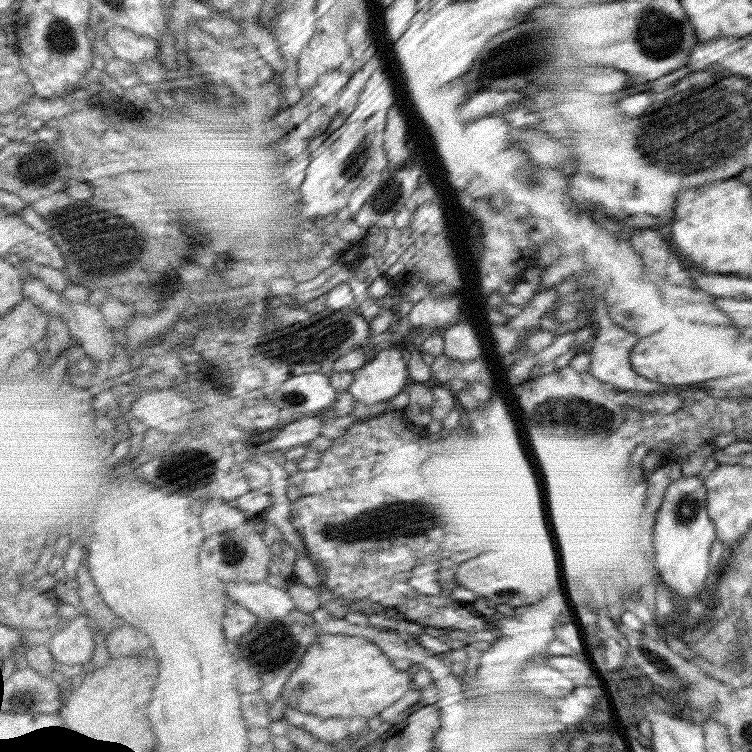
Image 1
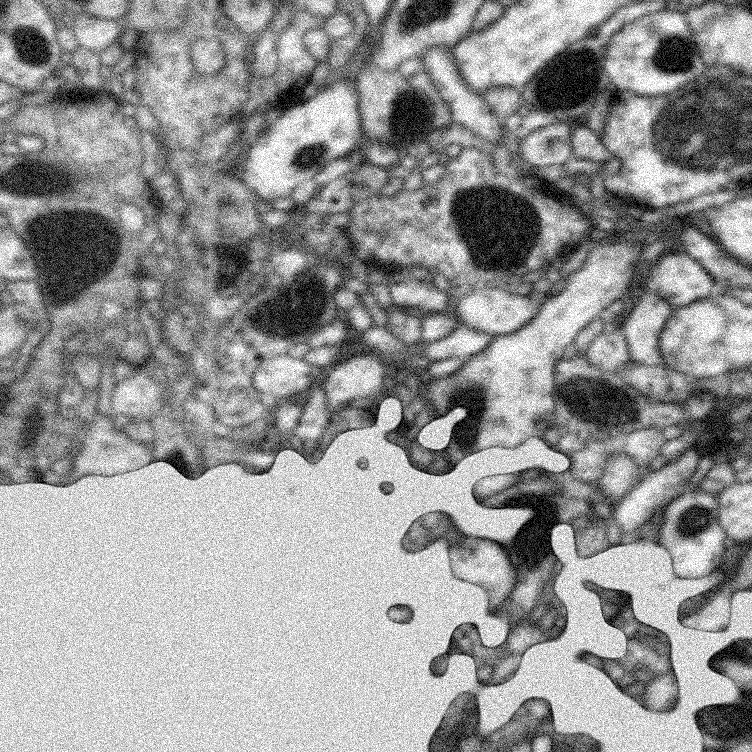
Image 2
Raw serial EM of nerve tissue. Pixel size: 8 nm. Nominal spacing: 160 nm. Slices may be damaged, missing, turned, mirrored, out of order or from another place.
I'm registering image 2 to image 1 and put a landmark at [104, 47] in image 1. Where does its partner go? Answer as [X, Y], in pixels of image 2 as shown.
[79, 50]

